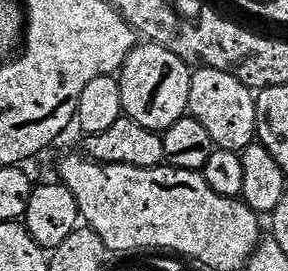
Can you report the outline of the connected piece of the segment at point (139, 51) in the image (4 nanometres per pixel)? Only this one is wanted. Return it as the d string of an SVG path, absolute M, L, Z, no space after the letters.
M143 42L135 46L133 53L127 57L117 80L125 118L136 121L136 125L144 125L144 129L164 133L169 127L176 125L176 121L187 118L192 69L183 59L176 57L176 53L155 43Z

